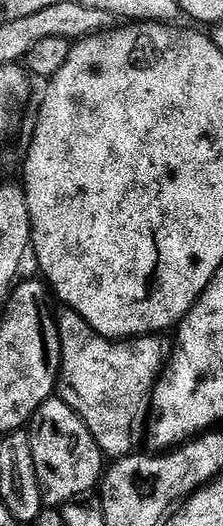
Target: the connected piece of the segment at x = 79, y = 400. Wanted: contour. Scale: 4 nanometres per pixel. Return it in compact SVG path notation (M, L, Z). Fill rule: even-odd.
M68 317L61 322L61 334L59 330L61 366L59 362L56 393L81 417L102 455L121 458L133 444L139 416L142 417L163 368L162 339L142 336L132 340L110 340L94 334L83 319Z

